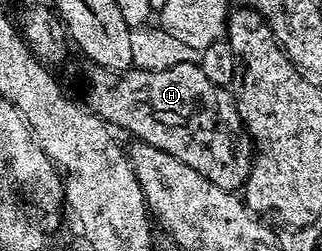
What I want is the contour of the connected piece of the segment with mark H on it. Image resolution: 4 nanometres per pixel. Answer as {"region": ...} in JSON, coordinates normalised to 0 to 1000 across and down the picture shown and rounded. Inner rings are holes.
{"region":[[[267,247],[261,263],[258,410],[292,458],[354,510],[391,506],[416,558],[593,657],[606,689],[643,705],[680,753],[736,769],[758,749],[786,669],[786,558],[742,466],[733,390],[649,319],[624,263],[568,251],[503,283],[410,263],[363,295],[304,251]]]}

